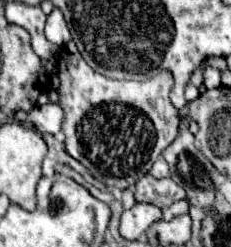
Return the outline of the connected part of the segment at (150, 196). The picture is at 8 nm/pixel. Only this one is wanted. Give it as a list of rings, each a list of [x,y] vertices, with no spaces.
[[[145,174],[135,184],[135,200],[137,202],[149,202],[157,208],[167,208],[177,200],[185,198],[185,190],[177,186],[171,178],[153,178],[151,174]]]

